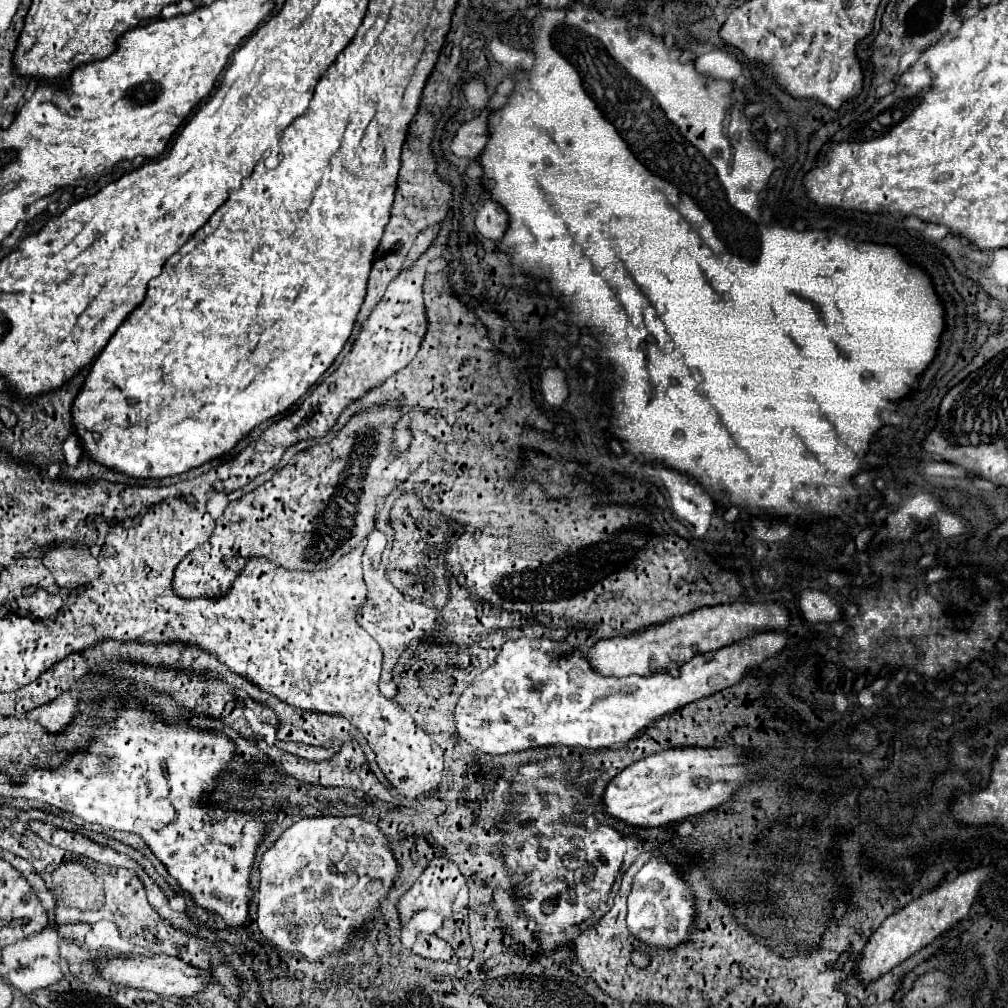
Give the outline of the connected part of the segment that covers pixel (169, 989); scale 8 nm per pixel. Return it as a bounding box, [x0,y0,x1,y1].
[94,954,212,998]

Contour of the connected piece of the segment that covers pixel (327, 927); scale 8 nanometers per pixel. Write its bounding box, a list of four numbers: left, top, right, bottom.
[258,816,400,960]

